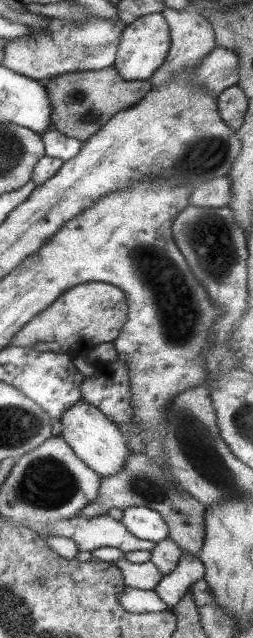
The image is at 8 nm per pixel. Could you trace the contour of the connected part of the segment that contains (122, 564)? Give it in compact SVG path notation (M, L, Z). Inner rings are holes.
M122 557L112 563L121 570L123 583L130 588L154 590L163 577L150 561L142 564L132 564L132 562L128 562L128 560Z

